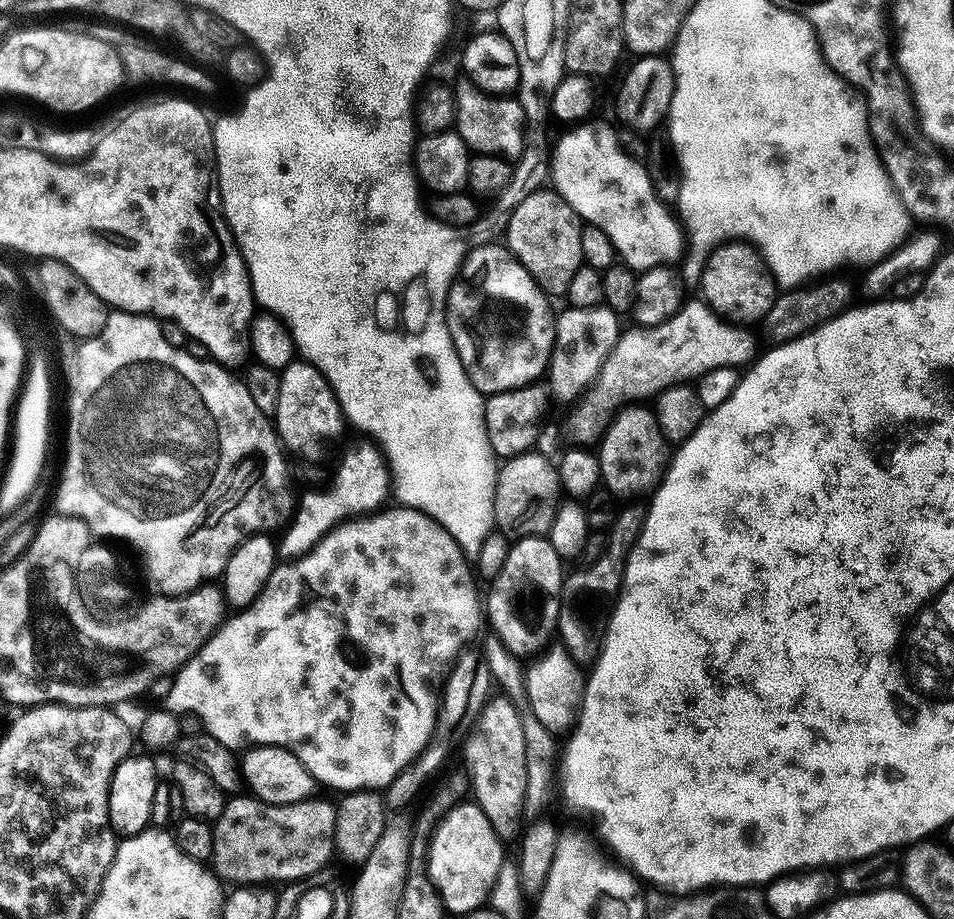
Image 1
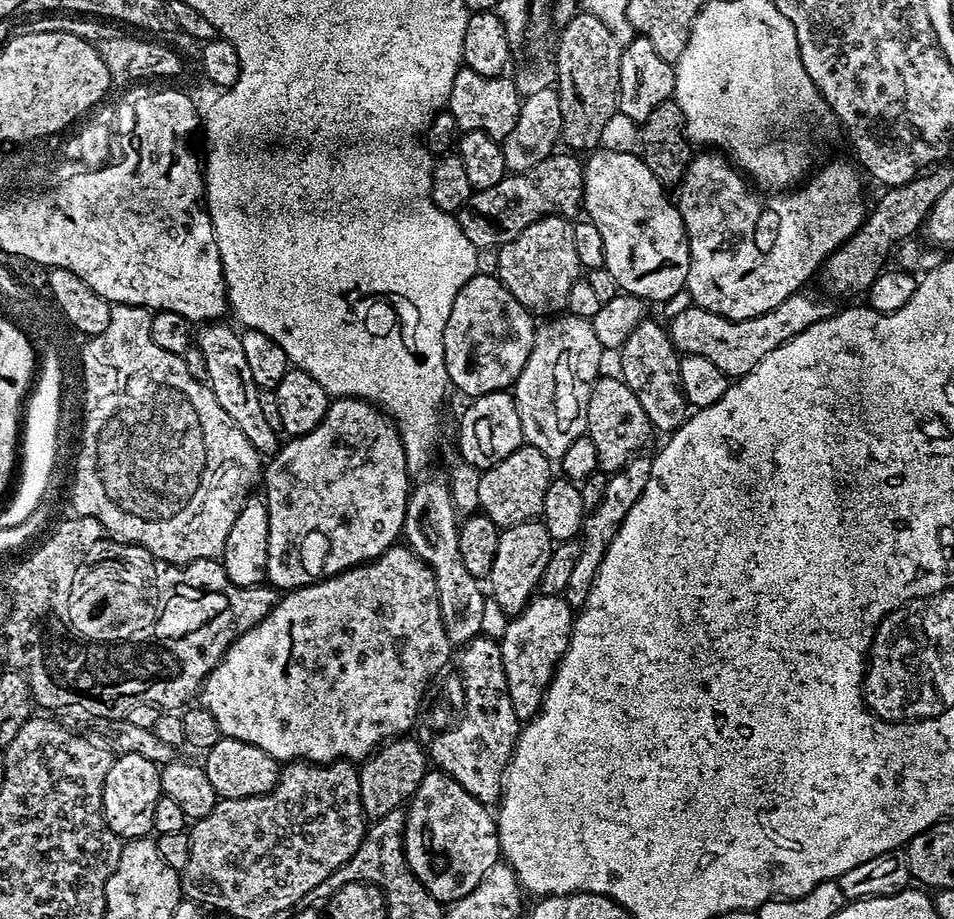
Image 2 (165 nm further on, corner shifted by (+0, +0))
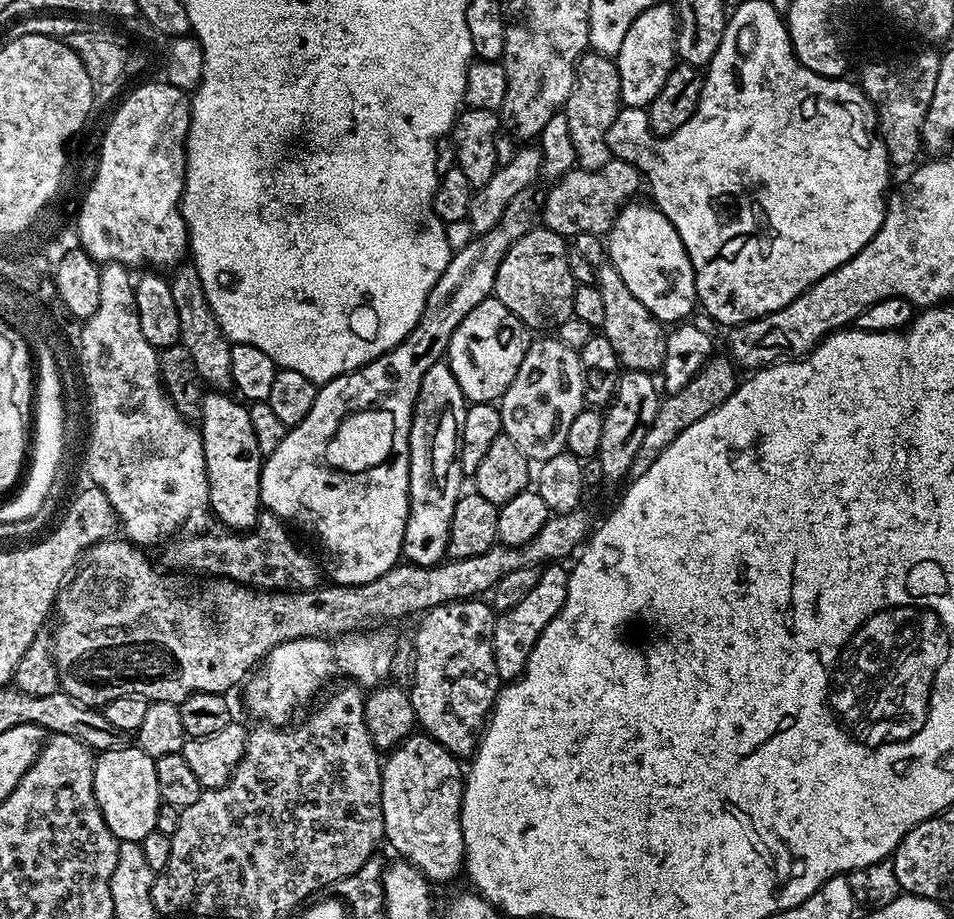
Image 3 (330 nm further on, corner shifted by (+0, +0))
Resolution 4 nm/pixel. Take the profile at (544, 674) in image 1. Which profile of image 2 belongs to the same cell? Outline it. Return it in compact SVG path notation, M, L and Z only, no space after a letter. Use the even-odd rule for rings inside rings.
M538 594L529 601L523 611L508 620L505 634L498 643L510 702L514 706L514 714L520 721L533 720L540 713L548 684L568 649L573 619L574 610L563 595Z

